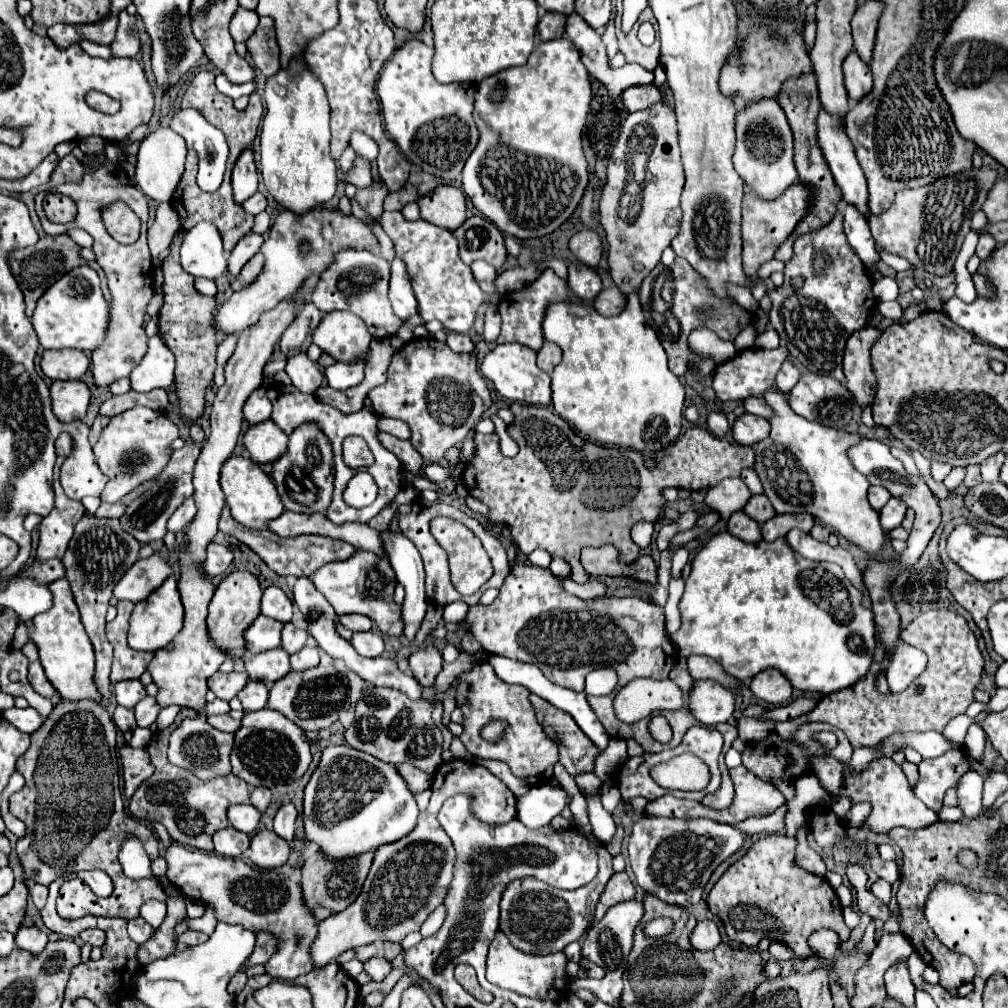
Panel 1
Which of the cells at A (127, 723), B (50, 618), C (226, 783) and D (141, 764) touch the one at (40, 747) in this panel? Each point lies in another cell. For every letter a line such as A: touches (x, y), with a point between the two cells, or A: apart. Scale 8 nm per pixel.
A: touches (115, 724)
B: touches (81, 700)
C: touches (132, 817)
D: touches (120, 775)

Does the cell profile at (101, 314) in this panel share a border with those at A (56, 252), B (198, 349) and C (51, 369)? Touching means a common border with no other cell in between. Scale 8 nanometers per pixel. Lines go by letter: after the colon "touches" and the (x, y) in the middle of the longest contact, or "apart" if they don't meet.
A: touches (53, 283)
B: apart
C: touches (64, 349)

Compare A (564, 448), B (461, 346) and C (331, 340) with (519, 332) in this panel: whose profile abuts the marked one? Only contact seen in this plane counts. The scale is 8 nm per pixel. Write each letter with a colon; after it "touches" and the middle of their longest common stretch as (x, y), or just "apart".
A: apart
B: apart
C: apart

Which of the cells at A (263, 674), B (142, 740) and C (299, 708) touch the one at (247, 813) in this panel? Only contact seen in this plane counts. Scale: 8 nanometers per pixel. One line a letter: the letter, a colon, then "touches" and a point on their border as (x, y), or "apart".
A: apart
B: apart
C: apart

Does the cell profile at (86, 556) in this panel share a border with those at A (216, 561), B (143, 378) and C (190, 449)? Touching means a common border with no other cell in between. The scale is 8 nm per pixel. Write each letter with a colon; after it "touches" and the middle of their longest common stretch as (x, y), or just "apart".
A: apart
B: apart
C: touches (126, 532)

